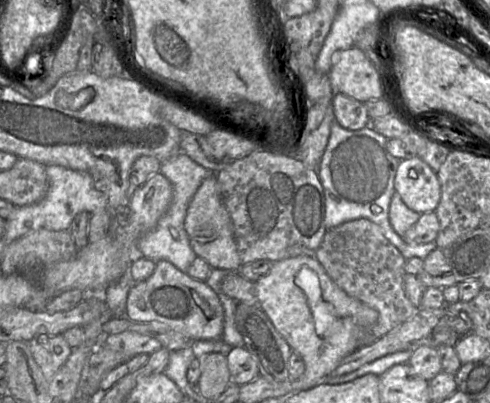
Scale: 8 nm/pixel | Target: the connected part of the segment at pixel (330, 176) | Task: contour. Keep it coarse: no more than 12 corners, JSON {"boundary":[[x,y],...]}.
{"boundary":[[333,121],[317,168],[326,232],[368,219],[406,260],[409,243],[389,221],[401,160],[372,126]]}

